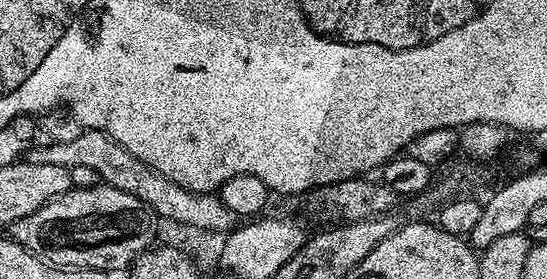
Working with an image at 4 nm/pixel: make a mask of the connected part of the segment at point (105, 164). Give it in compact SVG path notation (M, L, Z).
M83 130L80 138L76 138L76 142L60 142L59 144L51 142L46 148L41 149L40 160L43 164L55 164L69 169L72 166L88 166L96 170L101 183L111 184L116 190L124 190L124 194L132 194L140 198L140 202L144 202L154 211L155 217L171 220L177 224L196 226L199 233L222 232L221 234L226 234L235 227L234 213L224 204L218 194L189 192L176 186L176 182L164 178L164 174L152 170L152 166L140 162L140 158L128 154L124 146L120 146L104 132Z

